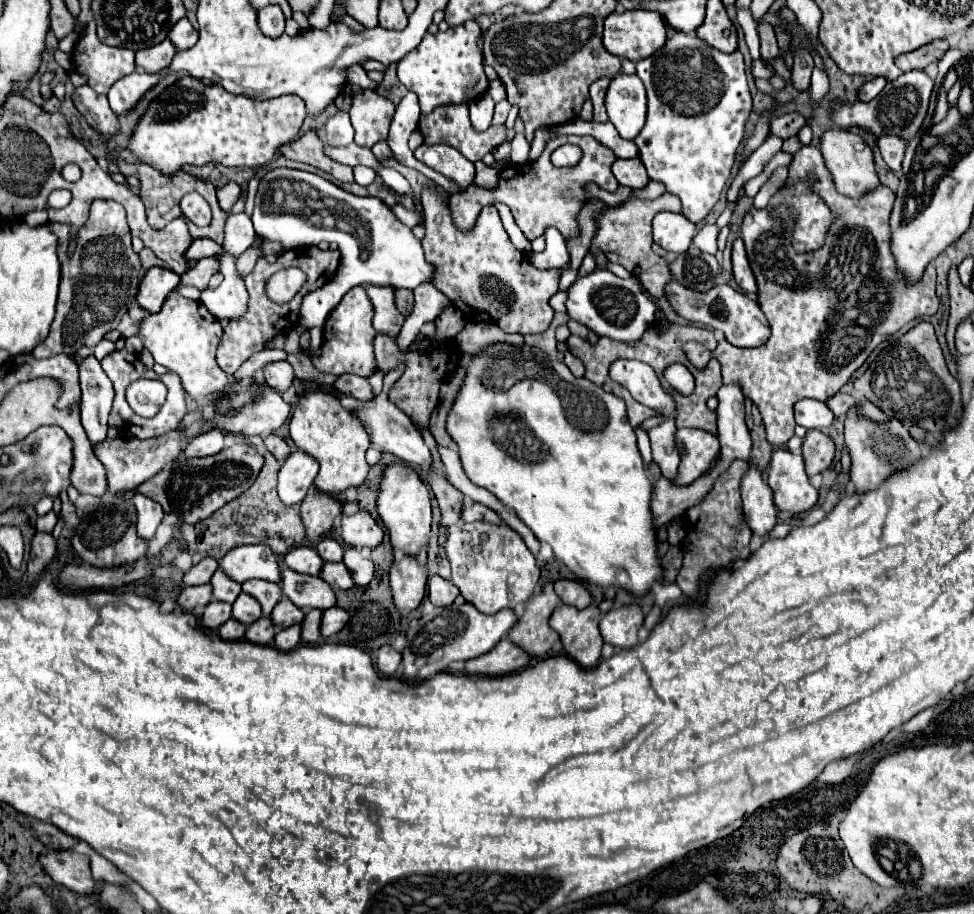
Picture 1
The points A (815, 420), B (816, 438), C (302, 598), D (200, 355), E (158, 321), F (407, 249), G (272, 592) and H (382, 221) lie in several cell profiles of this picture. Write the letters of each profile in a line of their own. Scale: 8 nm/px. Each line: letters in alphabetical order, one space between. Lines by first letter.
A
B
C
D E
F H
G

